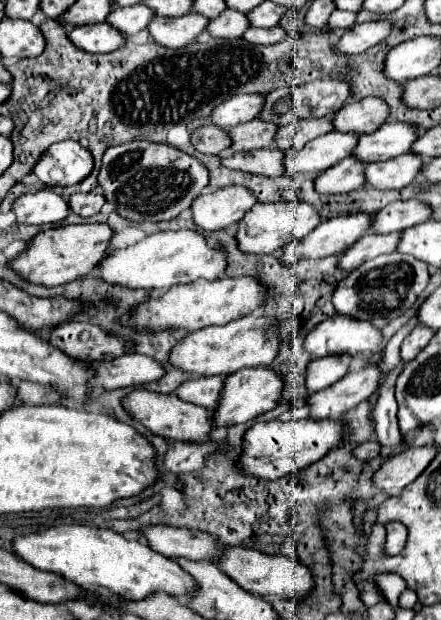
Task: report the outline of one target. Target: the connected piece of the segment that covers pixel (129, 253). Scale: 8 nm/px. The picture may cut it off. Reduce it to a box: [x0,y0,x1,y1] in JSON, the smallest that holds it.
[99,230,227,290]

